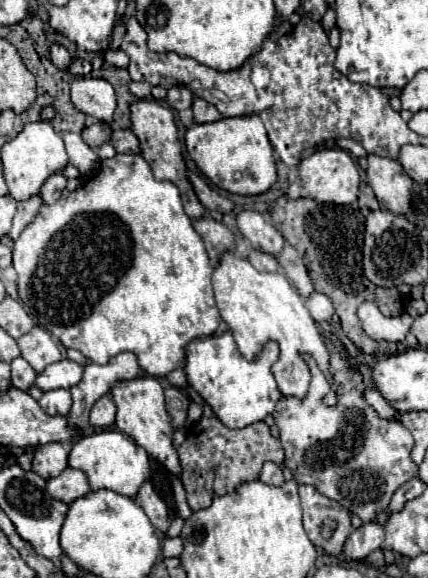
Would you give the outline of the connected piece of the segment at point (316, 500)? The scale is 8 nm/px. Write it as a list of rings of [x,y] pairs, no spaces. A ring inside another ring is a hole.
[[[305,484],[299,486],[299,498],[301,498],[301,510],[303,510],[303,528],[309,540],[317,548],[325,550],[327,554],[339,554],[343,550],[347,536],[353,530],[349,510],[343,508],[337,500],[327,498],[321,492],[317,492],[313,486],[305,486]],[[325,520],[337,522],[335,536],[331,536],[329,540],[321,536],[321,526]]]

